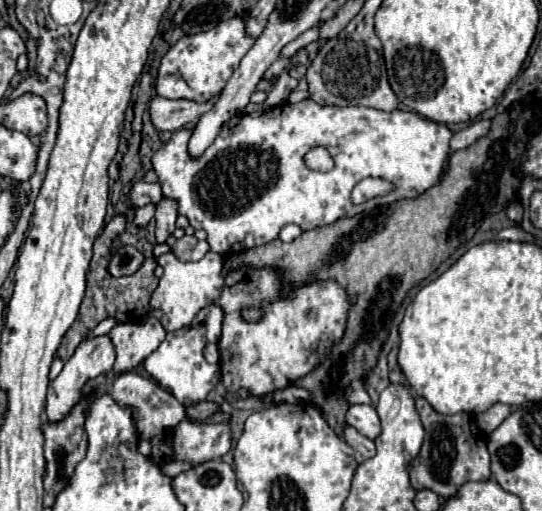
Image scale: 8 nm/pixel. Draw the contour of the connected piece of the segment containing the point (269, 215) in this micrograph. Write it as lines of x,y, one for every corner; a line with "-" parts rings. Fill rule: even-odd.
305,99
295,105
285,103
271,107
259,117
251,117
247,113
233,117
221,129
207,153
195,161
187,157
187,137
191,137
191,129
181,129
173,133
167,145
155,151
153,169
159,177
163,195
179,201
179,215
185,215
193,229
207,231
207,243
211,245
211,251
219,255
235,255
277,239
281,227
287,223
295,223
303,231
309,231
331,225
341,217
353,217
361,211
389,205
403,197
421,195
439,181
443,165
451,153
451,135
453,133
447,129
447,125
425,119
415,111
397,109
385,113
371,107
321,107
315,101
-
315,145
323,145
331,153
335,161
331,171
319,173
303,165
305,153
-
365,177
381,177
393,183
395,189
387,195
369,199
365,205
353,205
351,189

